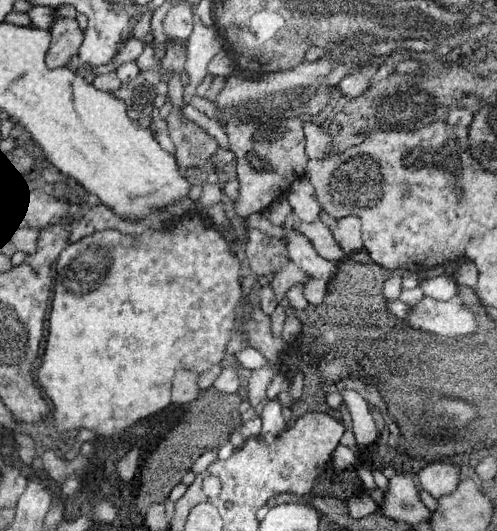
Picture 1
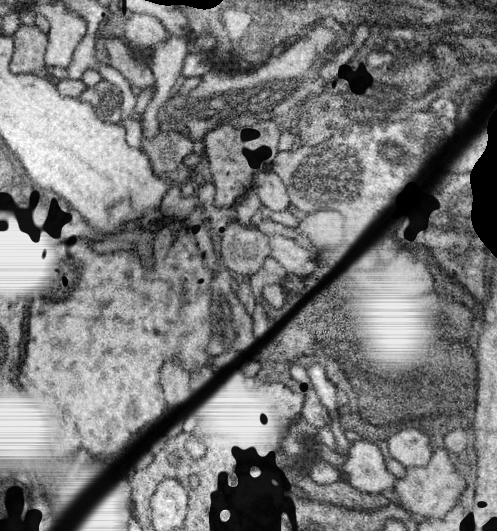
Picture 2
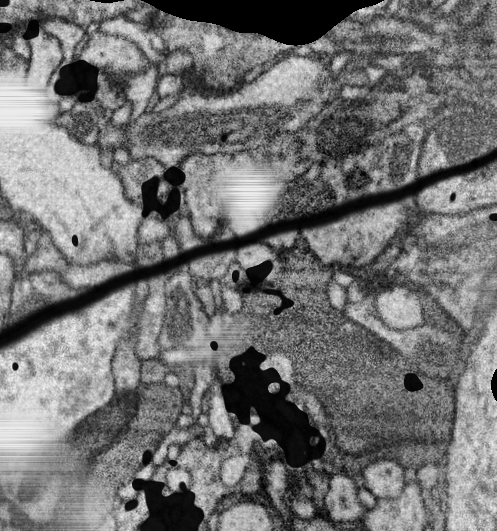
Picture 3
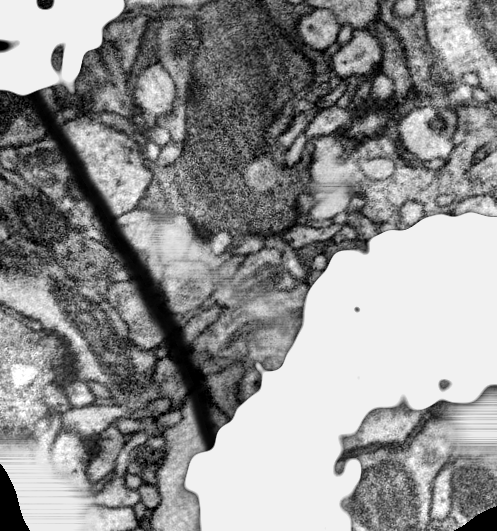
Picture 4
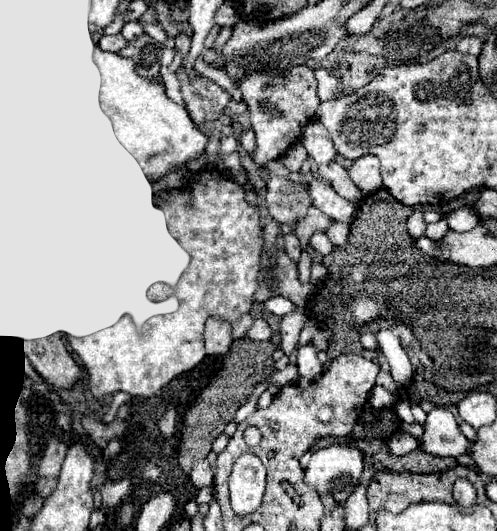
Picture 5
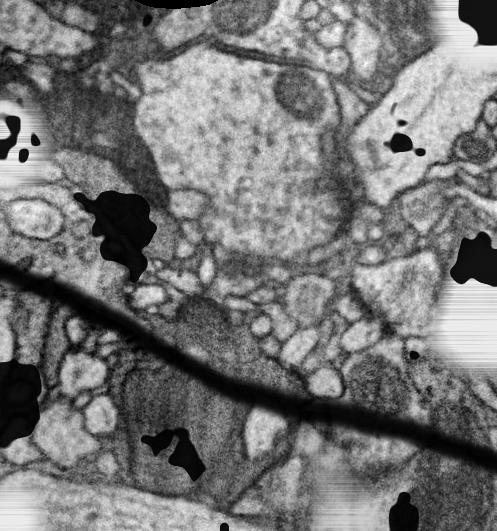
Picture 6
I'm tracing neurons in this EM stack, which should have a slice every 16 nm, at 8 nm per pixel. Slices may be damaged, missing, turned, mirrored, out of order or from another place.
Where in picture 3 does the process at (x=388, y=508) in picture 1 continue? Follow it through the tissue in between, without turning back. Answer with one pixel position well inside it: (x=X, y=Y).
(x=342, y=505)

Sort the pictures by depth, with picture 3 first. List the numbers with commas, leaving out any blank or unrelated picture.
3, 4, 2, 6, 5, 1

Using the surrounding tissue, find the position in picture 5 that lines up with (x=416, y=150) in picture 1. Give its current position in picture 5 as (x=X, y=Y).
(x=427, y=84)

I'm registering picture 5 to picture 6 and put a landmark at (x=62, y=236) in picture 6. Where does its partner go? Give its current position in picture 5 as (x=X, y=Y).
(x=260, y=453)

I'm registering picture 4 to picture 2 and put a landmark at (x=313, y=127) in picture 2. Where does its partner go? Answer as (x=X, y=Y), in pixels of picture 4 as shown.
(x=92, y=258)

